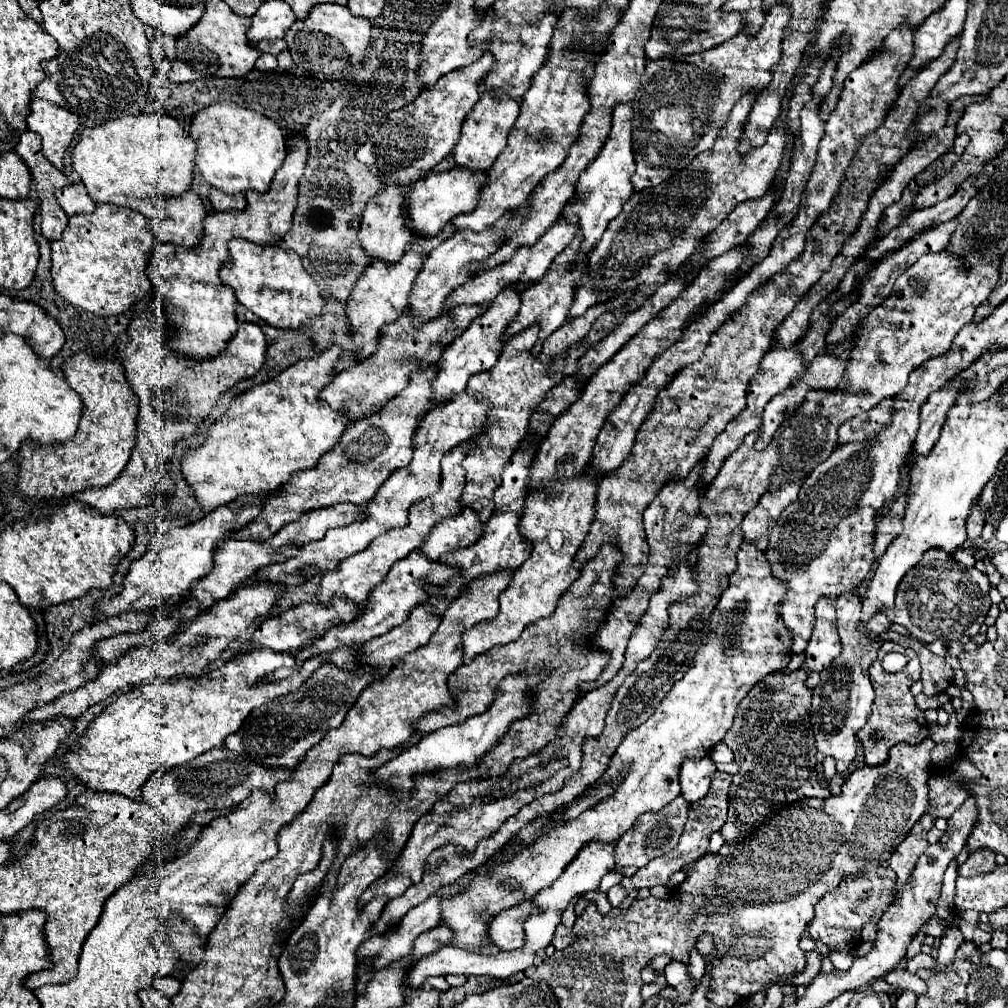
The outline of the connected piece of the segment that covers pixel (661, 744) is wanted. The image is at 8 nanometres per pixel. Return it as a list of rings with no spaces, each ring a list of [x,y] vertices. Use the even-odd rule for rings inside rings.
[[[743,541],[737,553],[737,571],[731,573],[729,585],[723,591],[715,611],[711,613],[711,635],[707,637],[707,643],[695,653],[689,671],[661,699],[655,713],[641,727],[627,733],[623,743],[617,747],[601,781],[617,777],[617,771],[625,763],[629,763],[631,769],[617,787],[615,795],[601,799],[595,807],[583,811],[577,819],[561,823],[509,863],[497,863],[495,875],[479,879],[479,883],[475,883],[467,895],[447,899],[447,907],[443,907],[441,919],[447,919],[447,923],[459,931],[459,939],[451,945],[463,947],[467,951],[477,949],[481,943],[489,941],[489,935],[487,927],[483,927],[483,923],[479,923],[471,911],[481,911],[487,907],[491,915],[497,915],[515,903],[531,899],[535,891],[549,887],[563,873],[583,843],[591,839],[619,839],[633,827],[639,815],[647,811],[657,813],[679,795],[681,763],[689,757],[703,757],[715,743],[723,741],[723,735],[731,729],[735,709],[747,691],[767,673],[785,669],[789,665],[793,635],[779,615],[785,597],[787,587],[783,581],[773,577],[765,551],[759,551],[755,543]],[[503,879],[515,879],[519,889],[513,893],[505,891],[499,885]]]

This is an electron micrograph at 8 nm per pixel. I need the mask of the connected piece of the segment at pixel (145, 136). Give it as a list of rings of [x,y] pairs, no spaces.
[[[163,113],[129,115],[97,125],[93,129],[85,129],[79,137],[79,143],[73,149],[73,169],[81,175],[81,181],[85,183],[87,193],[95,203],[113,203],[139,211],[141,201],[153,203],[155,199],[179,197],[181,193],[185,193],[193,181],[195,155],[197,155],[197,147],[193,139],[181,127],[181,123],[171,115],[163,115]]]

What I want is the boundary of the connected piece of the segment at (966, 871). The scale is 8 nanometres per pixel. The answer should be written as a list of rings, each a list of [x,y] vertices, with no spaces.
[[[979,849],[975,853],[969,855],[969,859],[965,861],[965,865],[961,865],[961,875],[977,875],[981,871],[991,871],[991,867],[995,867],[995,853],[987,851],[987,849]]]

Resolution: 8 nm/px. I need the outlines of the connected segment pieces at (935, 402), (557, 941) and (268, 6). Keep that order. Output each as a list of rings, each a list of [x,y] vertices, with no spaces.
[[[951,379],[945,383],[939,391],[931,393],[927,403],[921,407],[921,427],[917,433],[917,439],[913,443],[915,455],[927,455],[931,447],[937,443],[941,427],[947,419],[947,411],[955,403],[959,391],[963,391],[967,381],[963,379]]]
[[[561,923],[557,925],[557,931],[555,931],[555,937],[553,937],[553,947],[563,951],[565,947],[569,947],[573,941],[577,939],[577,931],[573,927],[563,927]]]
[[[265,1],[251,19],[253,23],[247,31],[249,41],[283,39],[289,27],[297,21],[291,7],[283,1]]]

